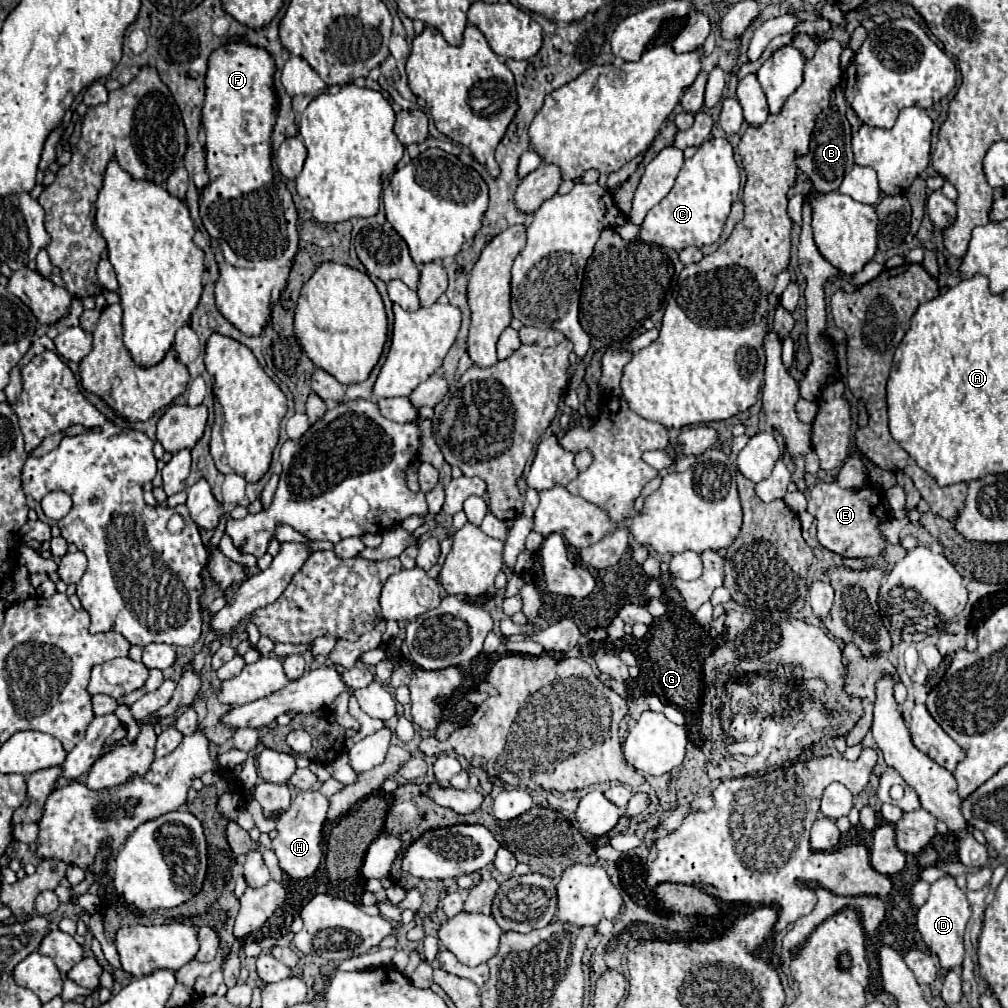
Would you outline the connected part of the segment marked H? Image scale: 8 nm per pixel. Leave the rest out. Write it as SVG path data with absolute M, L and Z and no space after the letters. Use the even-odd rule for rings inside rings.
M306 790L306 792L298 792L286 814L278 820L276 824L278 836L272 840L272 850L278 856L280 868L286 876L294 880L308 878L320 866L322 860L320 840L322 840L322 826L326 820L326 812L328 812L328 798L324 798L316 790Z

